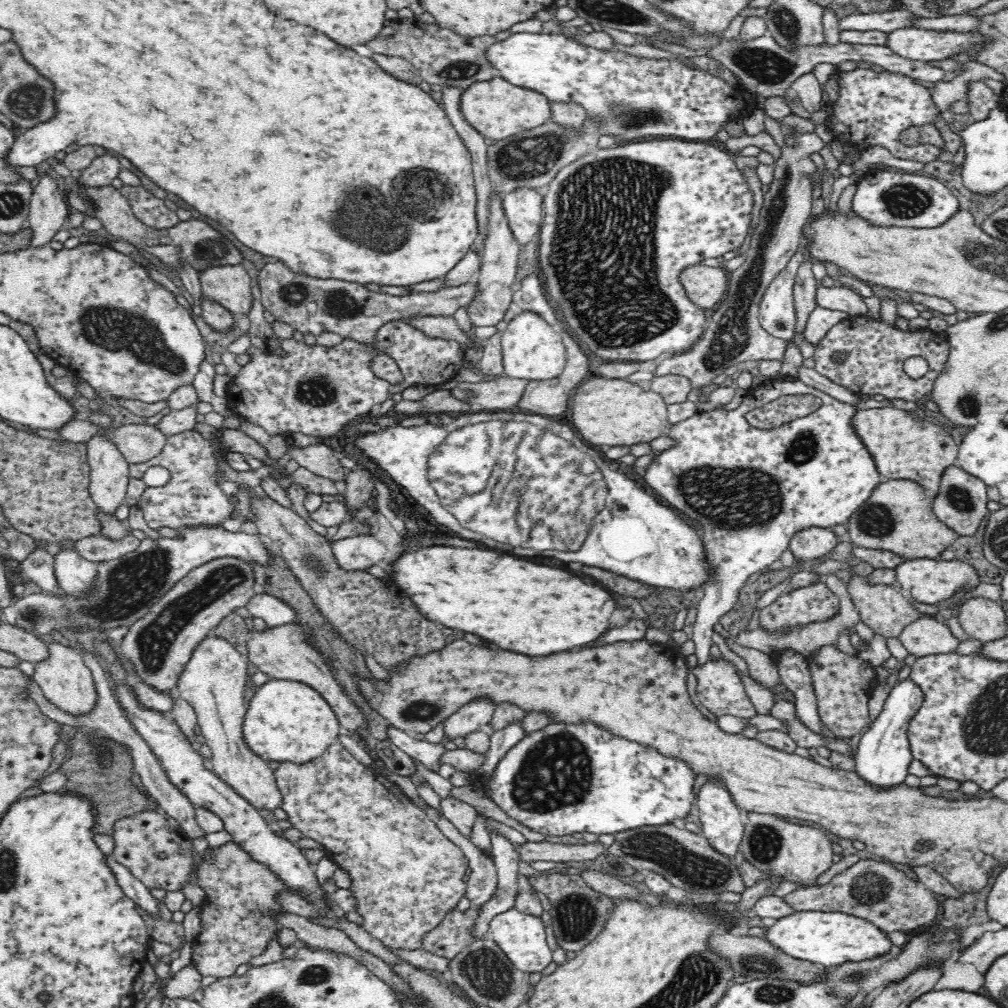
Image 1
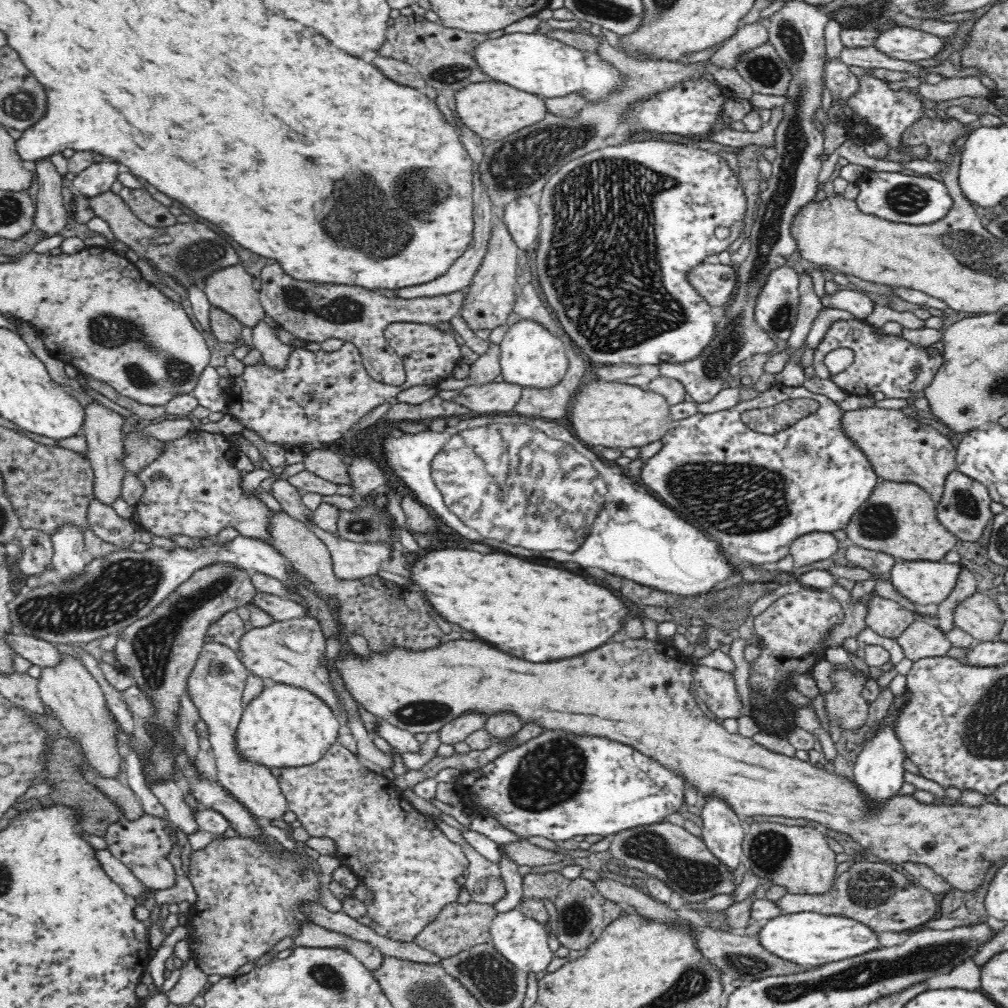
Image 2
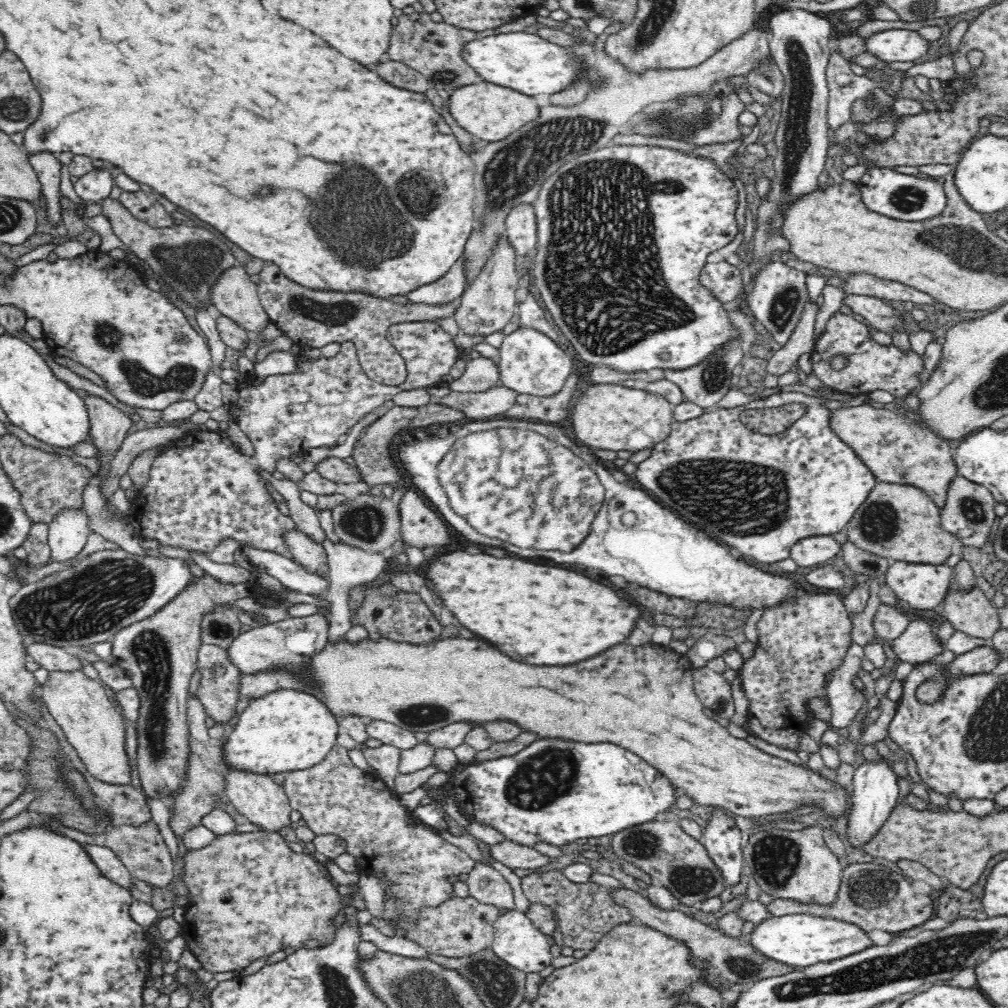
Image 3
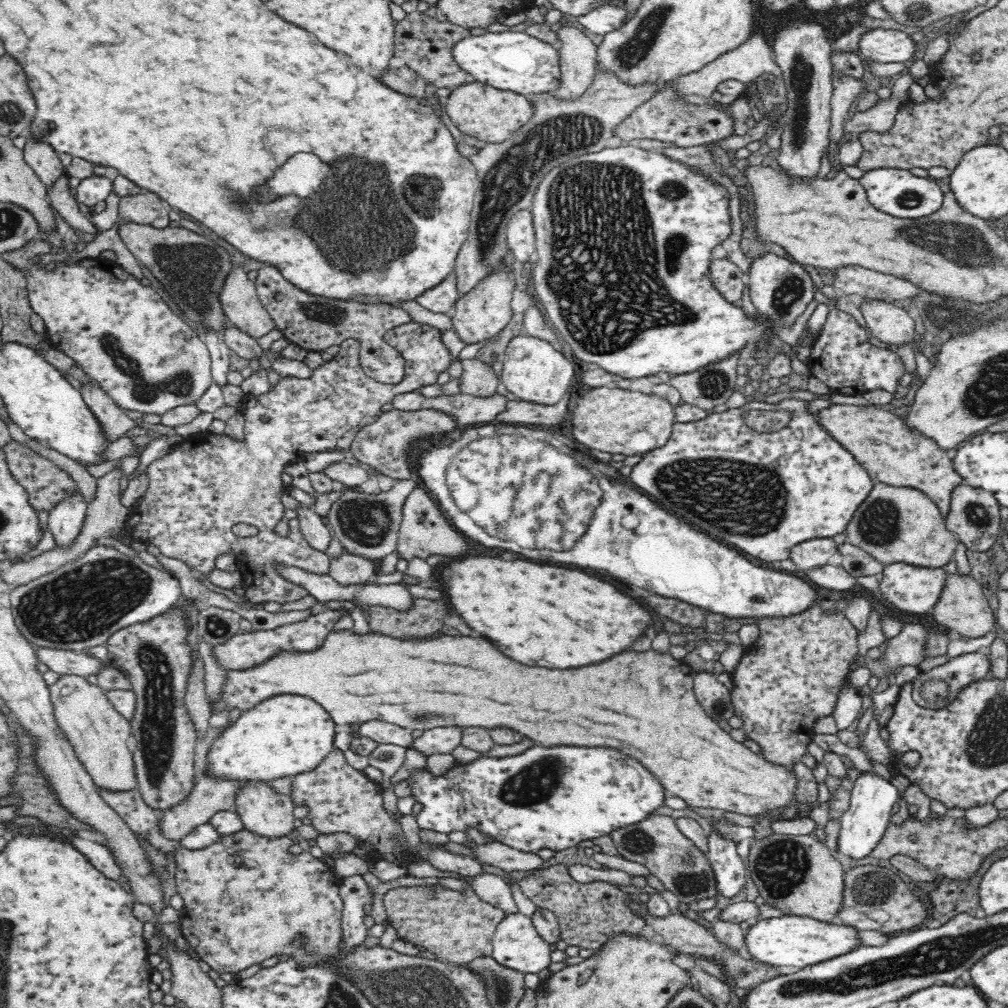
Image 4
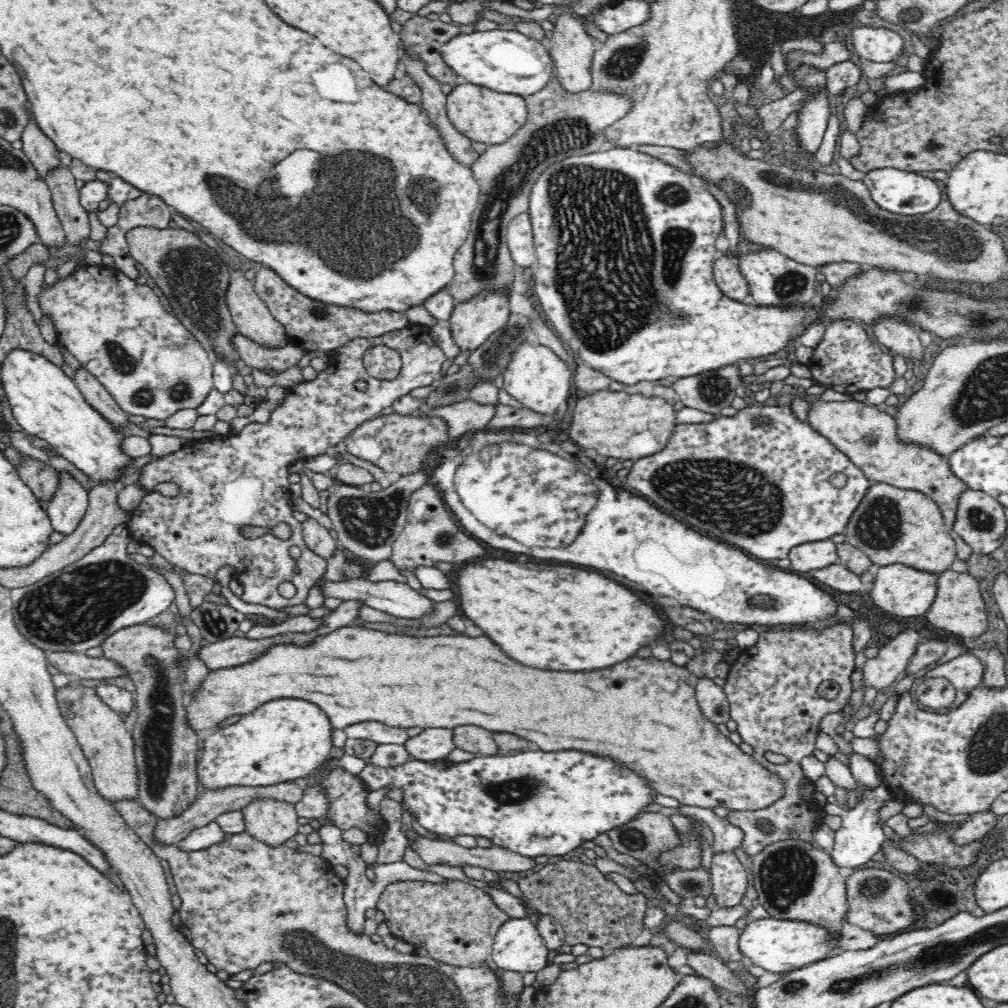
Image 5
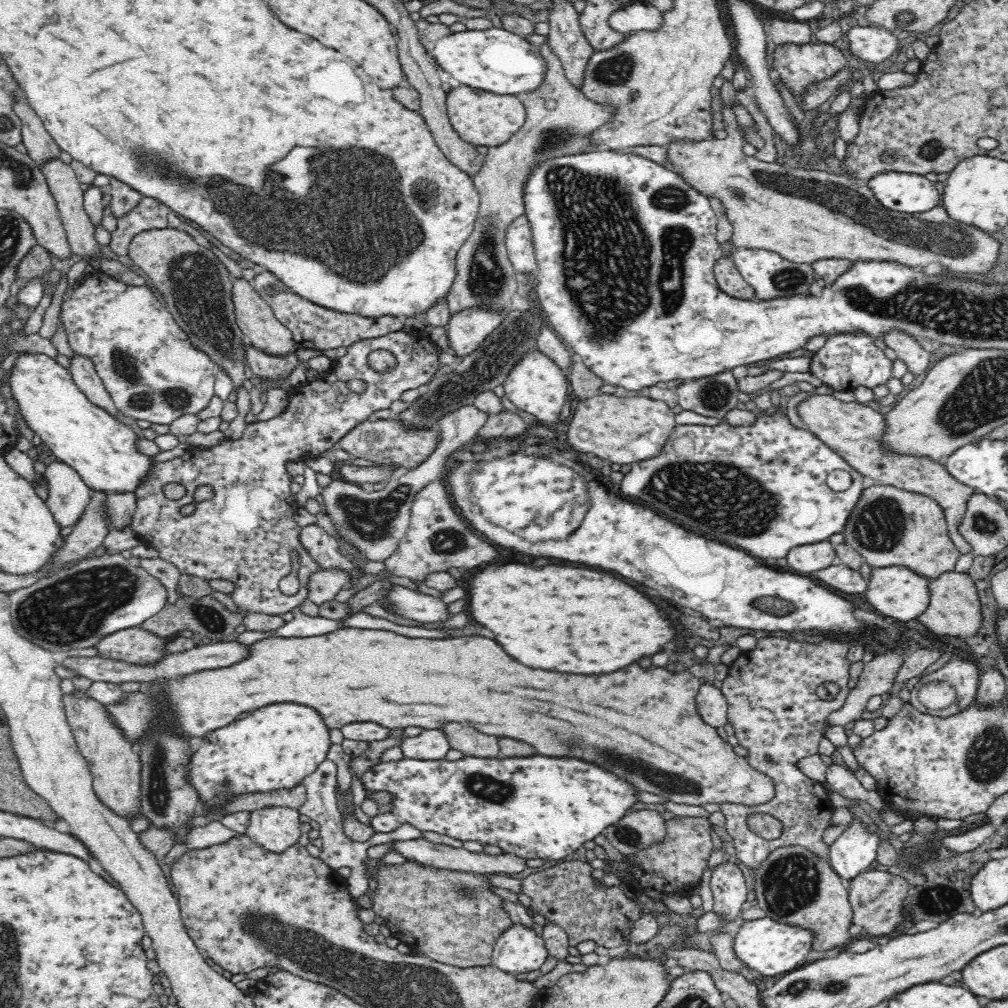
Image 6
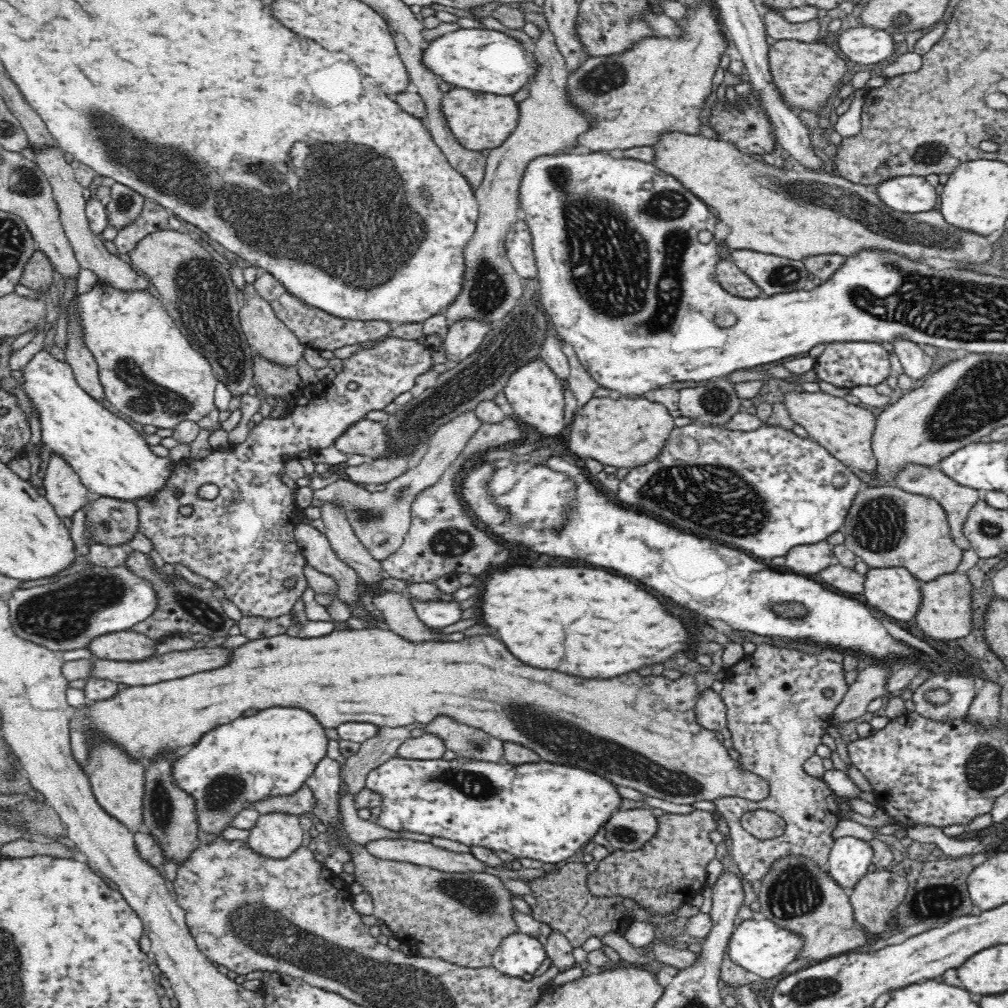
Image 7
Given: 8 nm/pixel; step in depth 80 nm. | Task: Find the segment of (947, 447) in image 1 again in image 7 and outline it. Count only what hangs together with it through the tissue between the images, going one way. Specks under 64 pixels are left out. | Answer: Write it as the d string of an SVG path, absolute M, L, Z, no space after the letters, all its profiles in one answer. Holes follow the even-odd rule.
M790 391L785 394L785 407L792 421L804 427L809 437L824 446L832 456L853 470L864 471L866 475L877 473L877 460L872 450L872 435L878 424L874 412L866 409L862 404L849 404L842 397L819 391L799 393ZM913 462L904 464L902 470L890 480L889 484L912 494L920 494L936 499L946 511L947 521L950 527L950 536L954 543L956 543L956 546L960 547L963 551L971 548L970 541L964 536L962 528L964 522L966 522L968 512L970 512L970 509L974 506L974 502L983 496L983 493L969 486L958 484L953 478L944 474L938 466L924 466L923 464L913 464Z

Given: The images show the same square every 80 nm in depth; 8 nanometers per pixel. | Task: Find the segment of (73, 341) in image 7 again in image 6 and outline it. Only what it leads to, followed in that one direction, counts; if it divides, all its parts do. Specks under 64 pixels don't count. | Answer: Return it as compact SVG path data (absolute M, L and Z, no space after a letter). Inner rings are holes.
M76 355L70 363L70 370L74 382L94 405L117 418L119 410L116 408L110 393L106 390L101 376L96 372L92 361L86 357Z

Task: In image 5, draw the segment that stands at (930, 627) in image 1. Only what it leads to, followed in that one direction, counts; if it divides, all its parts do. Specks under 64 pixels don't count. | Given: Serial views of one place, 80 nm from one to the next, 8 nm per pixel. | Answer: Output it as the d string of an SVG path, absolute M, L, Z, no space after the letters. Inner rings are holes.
M910 628L901 631L895 638L879 648L876 658L868 659L862 668L864 687L873 686L884 689L890 686L896 678L900 679L907 664L912 660L922 642L921 635Z

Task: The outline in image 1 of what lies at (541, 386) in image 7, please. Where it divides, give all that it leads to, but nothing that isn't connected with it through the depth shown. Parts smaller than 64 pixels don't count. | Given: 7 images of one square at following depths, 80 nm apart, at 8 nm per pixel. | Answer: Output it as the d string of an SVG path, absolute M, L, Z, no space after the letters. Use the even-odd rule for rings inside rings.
M522 311L512 317L501 333L501 349L505 374L530 381L556 378L567 359L563 338L537 312Z

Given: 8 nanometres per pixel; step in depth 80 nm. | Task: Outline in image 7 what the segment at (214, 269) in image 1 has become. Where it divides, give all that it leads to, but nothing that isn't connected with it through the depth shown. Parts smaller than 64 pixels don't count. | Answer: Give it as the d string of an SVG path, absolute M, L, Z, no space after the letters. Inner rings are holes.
M244 284L242 290L238 289L238 296L240 300L238 319L252 350L270 362L282 366L296 366L305 349L300 339L280 321L270 303L257 294L253 284Z

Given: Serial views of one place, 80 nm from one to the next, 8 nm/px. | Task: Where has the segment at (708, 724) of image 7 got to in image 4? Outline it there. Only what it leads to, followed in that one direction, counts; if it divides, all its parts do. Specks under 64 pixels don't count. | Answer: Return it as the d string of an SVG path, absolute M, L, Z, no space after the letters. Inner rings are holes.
M709 671L694 673L693 690L700 705L715 720L727 720L735 714L731 691Z

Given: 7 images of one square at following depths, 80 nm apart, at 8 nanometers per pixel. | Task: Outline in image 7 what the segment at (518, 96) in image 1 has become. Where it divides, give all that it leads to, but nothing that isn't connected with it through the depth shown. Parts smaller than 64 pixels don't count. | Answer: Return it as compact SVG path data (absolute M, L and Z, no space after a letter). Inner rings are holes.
M453 87L447 93L444 93L441 109L443 110L445 120L448 126L452 129L453 136L455 136L460 145L468 150L482 151L485 148L500 147L506 139L516 130L520 120L519 103L513 99L513 95L498 95L488 94L484 92L476 92L468 88Z

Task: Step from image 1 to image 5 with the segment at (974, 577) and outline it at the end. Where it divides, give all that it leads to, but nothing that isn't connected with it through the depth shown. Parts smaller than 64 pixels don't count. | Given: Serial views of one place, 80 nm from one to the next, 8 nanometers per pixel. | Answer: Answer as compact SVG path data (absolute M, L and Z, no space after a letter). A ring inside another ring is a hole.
M890 564L888 566L875 568L875 581L871 587L872 600L880 606L882 610L902 616L902 618L912 618L912 616L925 615L932 606L937 595L937 582L940 572L926 572L918 570L904 564Z

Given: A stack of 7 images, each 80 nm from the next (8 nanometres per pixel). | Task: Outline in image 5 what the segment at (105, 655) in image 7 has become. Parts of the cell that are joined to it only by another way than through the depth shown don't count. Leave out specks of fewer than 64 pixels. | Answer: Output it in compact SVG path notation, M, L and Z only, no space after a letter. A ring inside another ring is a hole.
M135 625L118 630L102 642L104 657L126 671L135 685L135 708L130 729L135 742L138 773L138 798L144 808L159 819L180 814L198 796L196 751L198 736L189 725L182 702L184 682L181 678L189 663L187 654L176 646L178 635L158 625Z

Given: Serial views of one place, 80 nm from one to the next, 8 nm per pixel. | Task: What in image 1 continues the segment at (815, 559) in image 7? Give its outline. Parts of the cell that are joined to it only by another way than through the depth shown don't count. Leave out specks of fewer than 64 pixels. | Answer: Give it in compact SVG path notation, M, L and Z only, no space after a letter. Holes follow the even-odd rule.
M808 526L808 528L802 528L802 530L792 534L789 548L792 550L795 558L806 562L806 560L824 556L824 554L834 550L834 546L838 544L836 536L828 528Z

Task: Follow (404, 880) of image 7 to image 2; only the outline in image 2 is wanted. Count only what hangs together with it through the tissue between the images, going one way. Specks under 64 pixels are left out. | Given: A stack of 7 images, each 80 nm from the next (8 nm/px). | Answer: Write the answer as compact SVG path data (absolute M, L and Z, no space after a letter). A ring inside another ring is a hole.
M468 902L468 904L448 904L444 910L440 911L434 922L431 922L415 938L415 942L422 948L437 954L440 958L450 958L455 954L470 950L472 946L491 942L490 924L496 915L496 910L490 904L478 904Z

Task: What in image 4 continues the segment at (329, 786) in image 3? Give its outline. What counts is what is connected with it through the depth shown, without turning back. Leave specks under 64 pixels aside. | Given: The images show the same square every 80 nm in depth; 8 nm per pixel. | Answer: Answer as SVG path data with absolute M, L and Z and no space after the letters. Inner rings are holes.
M334 748L314 770L292 776L289 796L295 807L308 807L306 817L319 833L346 832L354 837L356 847L364 849L364 853L368 855L368 858L362 856L367 864L386 860L407 866L410 862L424 860L440 872L456 872L464 877L478 876L480 872L485 872L472 856L456 854L435 841L424 842L420 839L418 844L410 849L400 826L399 818L402 814L398 811L387 811L382 802L382 786L350 766L340 749Z

